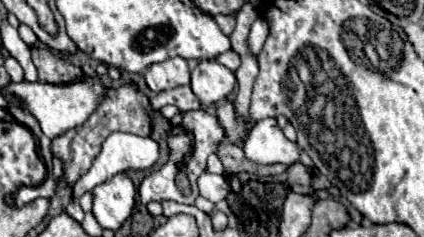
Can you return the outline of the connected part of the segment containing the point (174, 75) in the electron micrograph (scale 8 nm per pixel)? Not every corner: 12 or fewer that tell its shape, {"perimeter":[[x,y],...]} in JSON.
{"perimeter":[[186,59],[150,65],[144,79],[152,91],[190,85]]}

